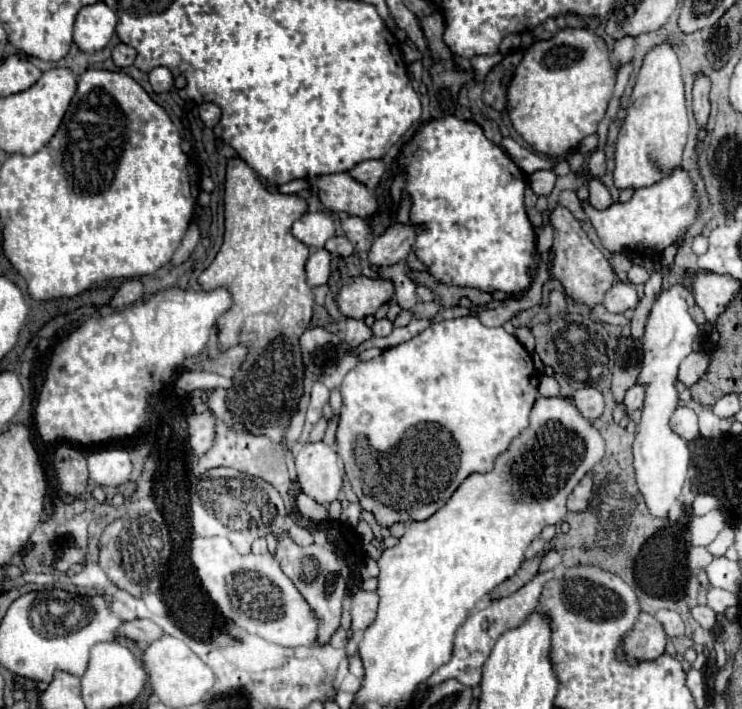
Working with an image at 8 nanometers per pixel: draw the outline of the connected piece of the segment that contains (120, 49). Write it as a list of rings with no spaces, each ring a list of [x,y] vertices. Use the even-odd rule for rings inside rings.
[[[118,44],[112,48],[112,60],[118,68],[128,68],[134,64],[134,58],[136,58],[136,50],[128,44]]]

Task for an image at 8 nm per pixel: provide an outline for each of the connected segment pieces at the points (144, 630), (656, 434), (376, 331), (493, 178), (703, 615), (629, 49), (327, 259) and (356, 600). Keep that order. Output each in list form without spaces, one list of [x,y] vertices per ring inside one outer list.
[[[130,620],[130,622],[124,622],[120,626],[120,634],[124,634],[126,638],[134,640],[134,642],[142,642],[142,644],[148,644],[156,638],[160,638],[164,632],[150,620]]]
[[[672,286],[666,292],[662,292],[650,310],[646,332],[642,336],[644,366],[638,382],[640,384],[646,382],[648,388],[646,388],[642,418],[636,428],[634,472],[636,472],[636,484],[646,500],[646,506],[650,514],[656,518],[670,516],[690,466],[688,444],[668,426],[668,420],[678,404],[678,390],[674,386],[678,378],[678,366],[692,352],[692,344],[698,336],[698,326],[688,314],[688,304],[684,300],[684,294],[686,294],[684,286]]]
[[[382,318],[382,320],[376,320],[370,330],[372,330],[372,336],[388,336],[392,332],[392,322],[388,318]]]
[[[446,116],[422,124],[412,140],[402,148],[396,164],[398,170],[406,172],[404,192],[410,196],[410,224],[422,228],[412,250],[438,282],[458,288],[468,286],[482,292],[500,290],[512,294],[530,288],[530,272],[536,256],[536,232],[524,206],[528,178],[510,160],[504,148],[484,136],[476,122]]]
[[[694,606],[692,616],[704,630],[712,630],[718,624],[716,622],[716,612],[712,608],[708,608],[708,606]]]
[[[624,36],[622,40],[616,40],[612,60],[616,66],[622,66],[624,62],[630,62],[634,56],[634,36]]]
[[[316,250],[308,262],[306,262],[306,278],[310,286],[322,286],[328,282],[330,274],[332,274],[332,254],[326,250]]]
[[[358,590],[352,596],[352,606],[350,606],[350,614],[352,614],[352,632],[358,630],[366,630],[376,616],[376,608],[378,608],[378,594],[376,592],[364,592]]]

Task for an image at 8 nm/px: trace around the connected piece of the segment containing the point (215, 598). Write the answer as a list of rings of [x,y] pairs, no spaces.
[[[192,536],[188,540],[188,558],[204,592],[226,620],[272,644],[320,648],[316,642],[318,620],[292,580],[282,572],[274,554],[240,554],[228,538]]]

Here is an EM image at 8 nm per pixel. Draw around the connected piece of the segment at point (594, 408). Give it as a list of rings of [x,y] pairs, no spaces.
[[[590,386],[574,392],[574,404],[582,412],[582,416],[586,416],[588,420],[596,420],[604,410],[602,394],[596,388],[590,388]]]

